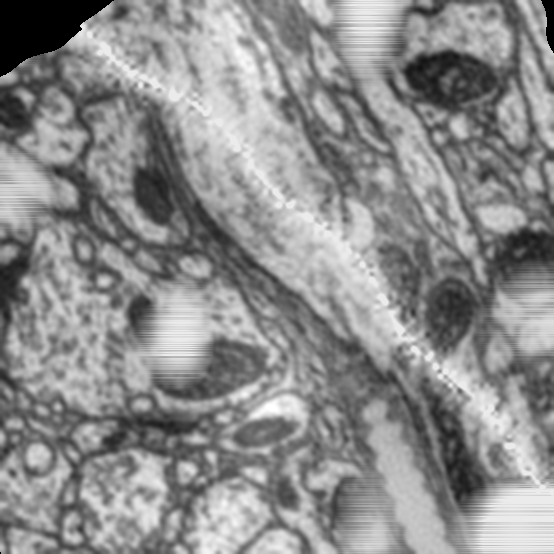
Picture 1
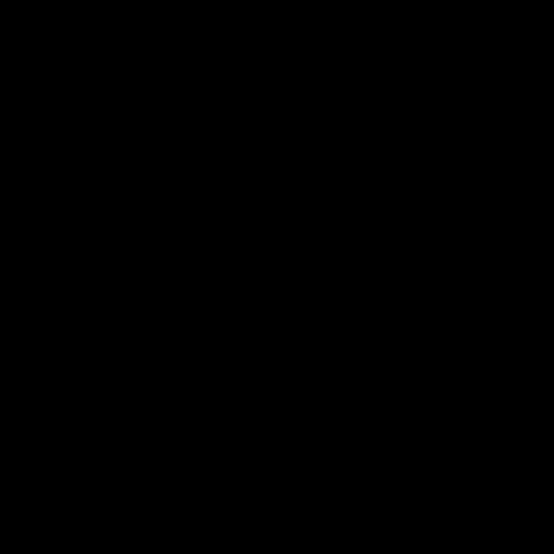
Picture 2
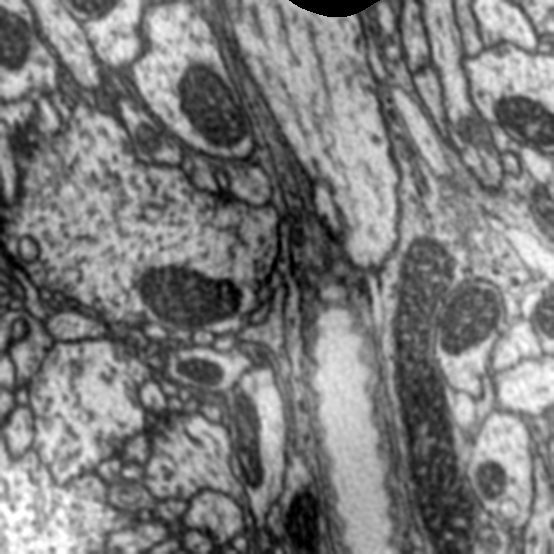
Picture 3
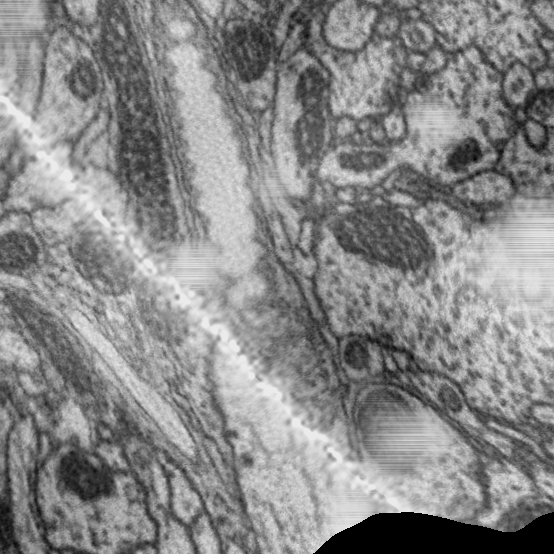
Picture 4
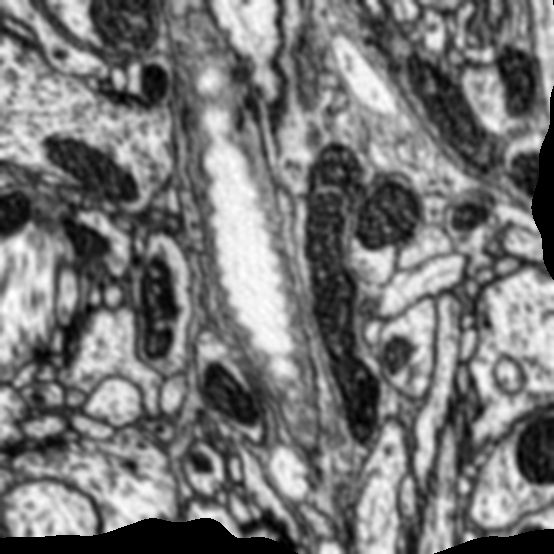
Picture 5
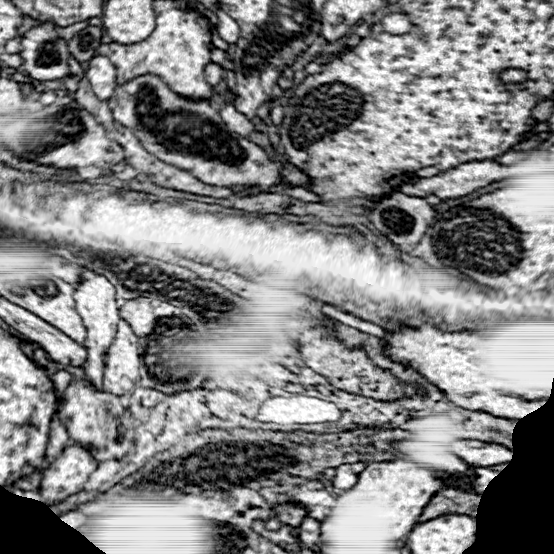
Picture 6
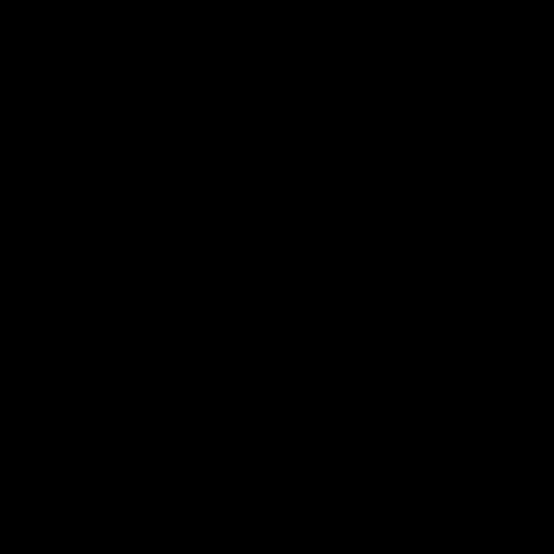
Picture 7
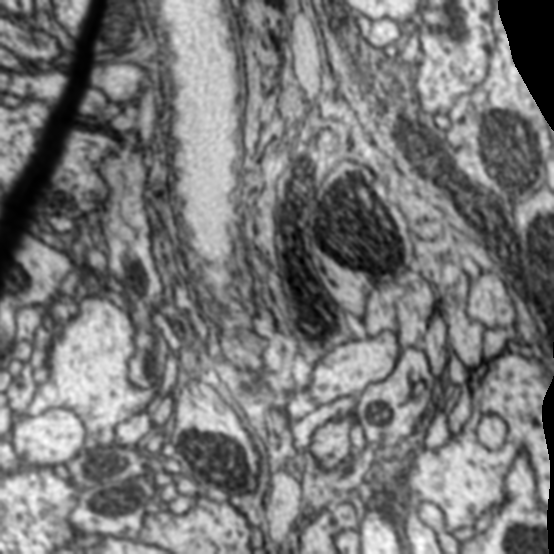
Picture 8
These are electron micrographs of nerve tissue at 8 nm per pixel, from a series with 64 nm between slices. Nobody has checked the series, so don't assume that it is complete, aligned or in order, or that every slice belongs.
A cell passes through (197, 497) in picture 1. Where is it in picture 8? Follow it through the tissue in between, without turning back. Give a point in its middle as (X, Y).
(89, 367)

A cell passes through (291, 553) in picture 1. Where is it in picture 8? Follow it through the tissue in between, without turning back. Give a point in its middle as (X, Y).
(49, 440)

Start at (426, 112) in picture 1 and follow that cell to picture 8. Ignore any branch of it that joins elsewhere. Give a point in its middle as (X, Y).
(380, 33)

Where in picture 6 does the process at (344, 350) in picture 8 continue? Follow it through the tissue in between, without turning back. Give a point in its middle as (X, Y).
(97, 311)

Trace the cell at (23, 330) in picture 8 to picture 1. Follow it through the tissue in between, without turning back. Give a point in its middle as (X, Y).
(187, 471)

